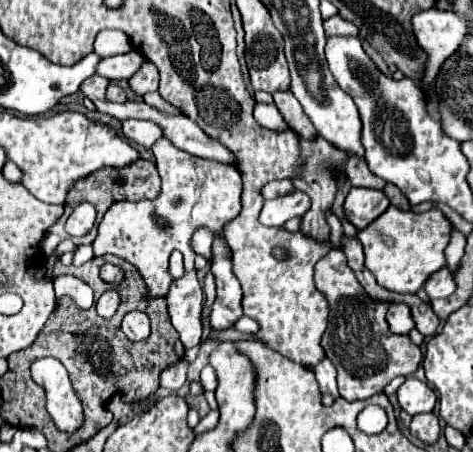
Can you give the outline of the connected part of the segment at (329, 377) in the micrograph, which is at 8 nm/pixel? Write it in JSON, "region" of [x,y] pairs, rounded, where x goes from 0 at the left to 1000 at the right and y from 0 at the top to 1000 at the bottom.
{"region":[[[685,794],[681,803],[668,808],[664,830],[668,830],[668,843],[677,852],[677,869],[681,874],[702,874],[706,883],[719,878],[715,856],[710,856],[710,816],[706,816],[706,808],[693,794]]]}

